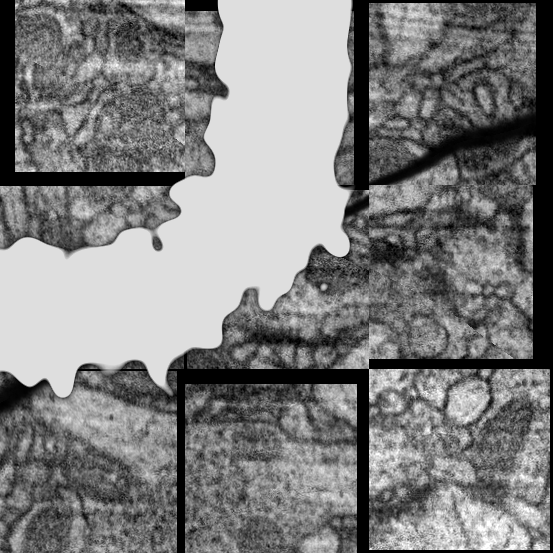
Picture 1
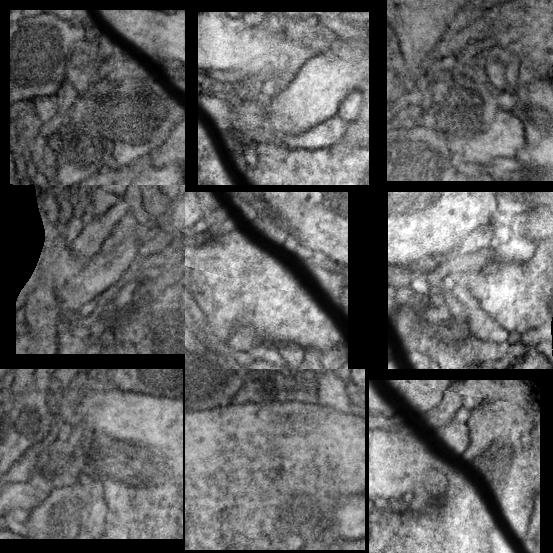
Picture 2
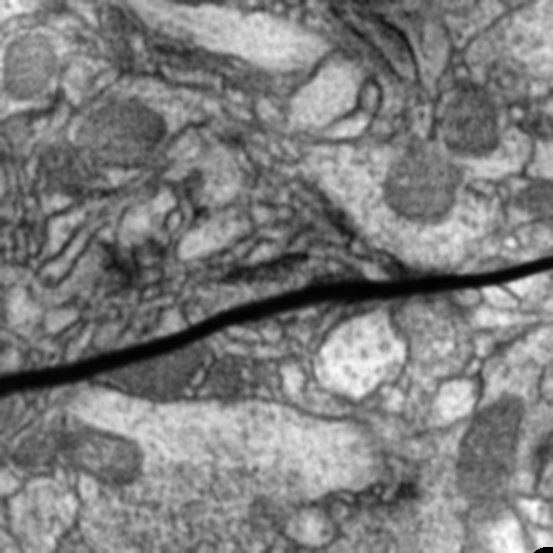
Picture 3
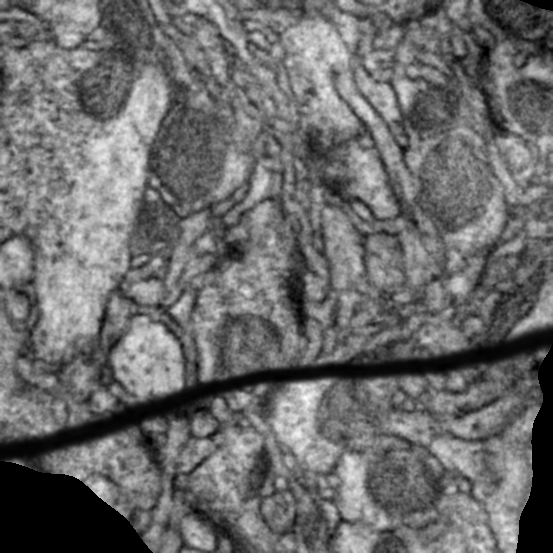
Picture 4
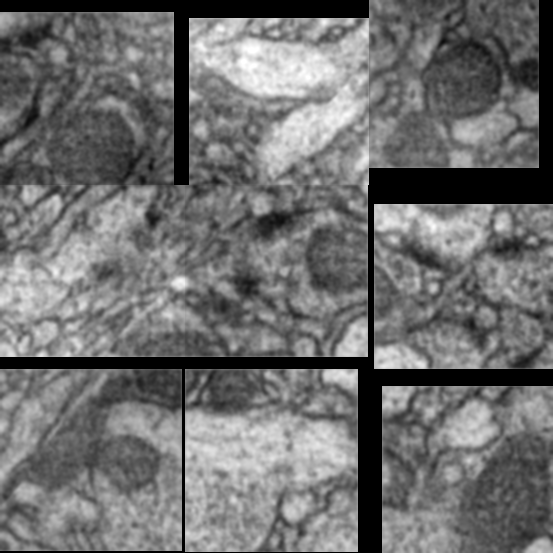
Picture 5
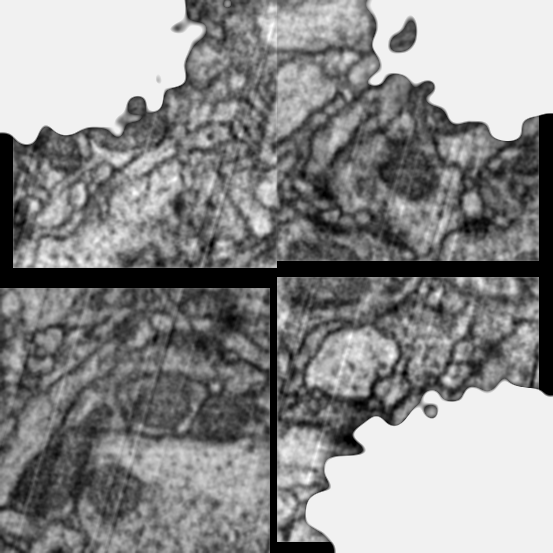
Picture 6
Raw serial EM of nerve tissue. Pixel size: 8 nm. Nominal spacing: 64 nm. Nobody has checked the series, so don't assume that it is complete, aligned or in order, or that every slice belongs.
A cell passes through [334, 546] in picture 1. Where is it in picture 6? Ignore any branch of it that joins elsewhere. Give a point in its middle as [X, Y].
[281, 505]

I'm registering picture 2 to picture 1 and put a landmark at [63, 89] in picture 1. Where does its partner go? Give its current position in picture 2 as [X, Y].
[36, 80]

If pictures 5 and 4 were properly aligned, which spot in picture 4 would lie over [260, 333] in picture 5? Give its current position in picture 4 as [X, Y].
[191, 252]

